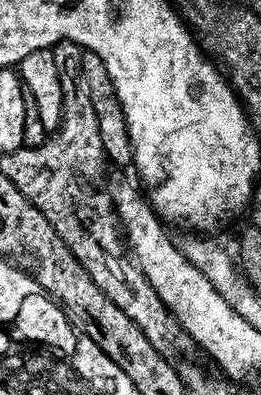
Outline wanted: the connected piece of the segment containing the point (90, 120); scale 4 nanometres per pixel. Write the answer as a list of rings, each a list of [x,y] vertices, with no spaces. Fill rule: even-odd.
[[[65,38],[60,39],[55,46],[51,47],[54,56],[54,64],[58,67],[58,80],[62,80],[62,120],[57,130],[51,131],[47,135],[48,139],[38,144],[38,158],[42,166],[42,178],[36,190],[28,190],[30,180],[26,184],[18,184],[18,192],[26,196],[31,202],[40,209],[42,216],[50,220],[54,232],[70,248],[72,255],[84,265],[86,272],[90,272],[90,280],[142,328],[142,336],[154,344],[154,348],[162,357],[171,359],[172,353],[179,348],[180,344],[186,340],[186,335],[180,323],[172,317],[172,313],[162,304],[158,292],[150,288],[150,284],[144,278],[144,273],[138,269],[135,262],[132,261],[129,251],[126,249],[126,243],[122,237],[122,231],[118,225],[116,211],[113,207],[111,197],[107,193],[96,194],[100,190],[100,181],[104,178],[104,166],[106,159],[104,149],[102,148],[102,136],[98,136],[98,116],[94,116],[94,103],[90,101],[90,92],[86,88],[86,80],[82,76],[82,56],[85,49],[78,44],[74,44]]]

